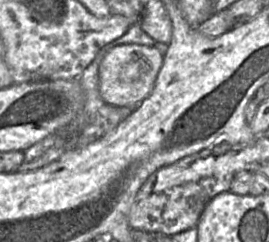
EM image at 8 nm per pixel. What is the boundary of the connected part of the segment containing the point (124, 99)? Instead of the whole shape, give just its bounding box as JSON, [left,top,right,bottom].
[99,44,164,107]

